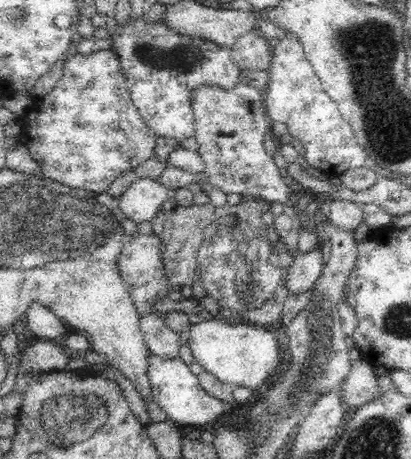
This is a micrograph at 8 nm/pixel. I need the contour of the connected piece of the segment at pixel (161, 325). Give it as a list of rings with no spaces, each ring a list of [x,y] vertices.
[[[153,314],[140,316],[140,330],[151,354],[179,359],[179,334],[167,326],[164,319]]]

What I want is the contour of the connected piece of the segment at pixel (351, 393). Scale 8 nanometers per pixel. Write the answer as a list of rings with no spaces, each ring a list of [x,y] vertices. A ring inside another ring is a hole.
[[[363,359],[353,362],[348,377],[341,384],[340,397],[351,409],[364,406],[382,394],[373,367]]]

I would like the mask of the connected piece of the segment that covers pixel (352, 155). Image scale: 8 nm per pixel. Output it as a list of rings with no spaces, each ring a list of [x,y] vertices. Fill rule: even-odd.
[[[286,34],[280,42],[272,48],[273,55],[269,68],[269,84],[264,110],[270,123],[282,122],[287,126],[287,139],[296,138],[302,142],[308,166],[313,166],[323,173],[324,177],[340,176],[351,168],[364,167],[370,164],[366,150],[355,139],[352,127],[343,119],[336,102],[324,90],[320,77],[312,69],[310,61],[304,54],[300,40],[294,34]]]

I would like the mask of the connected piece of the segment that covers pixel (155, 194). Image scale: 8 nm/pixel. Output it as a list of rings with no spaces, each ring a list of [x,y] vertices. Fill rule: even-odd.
[[[137,177],[119,198],[126,219],[135,224],[152,222],[162,203],[170,198],[170,191],[161,180]]]

